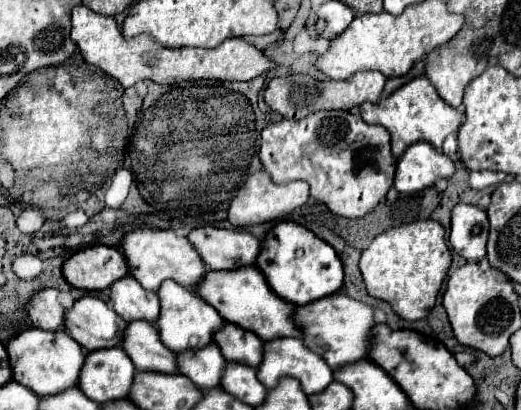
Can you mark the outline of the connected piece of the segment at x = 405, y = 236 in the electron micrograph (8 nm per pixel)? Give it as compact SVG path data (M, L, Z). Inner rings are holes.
M415 220L379 234L361 254L361 274L367 292L391 304L403 320L421 320L435 306L439 288L451 266L445 228L437 220Z

